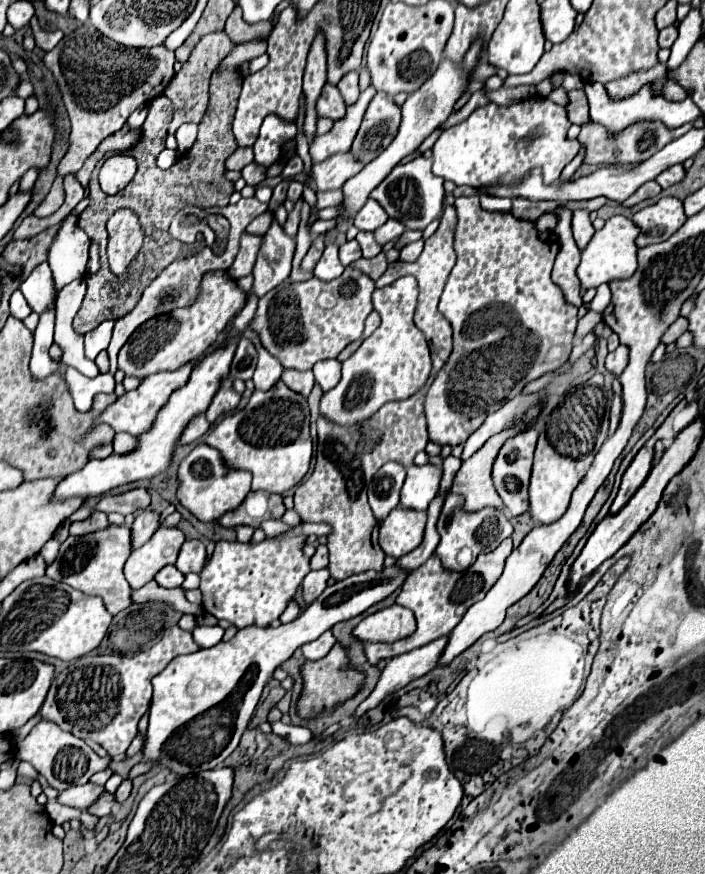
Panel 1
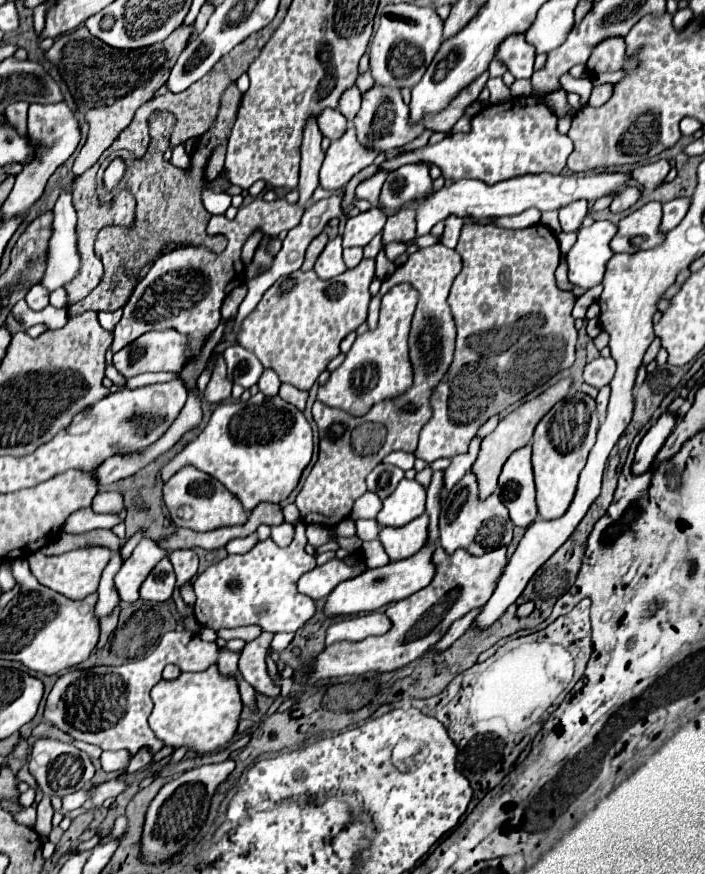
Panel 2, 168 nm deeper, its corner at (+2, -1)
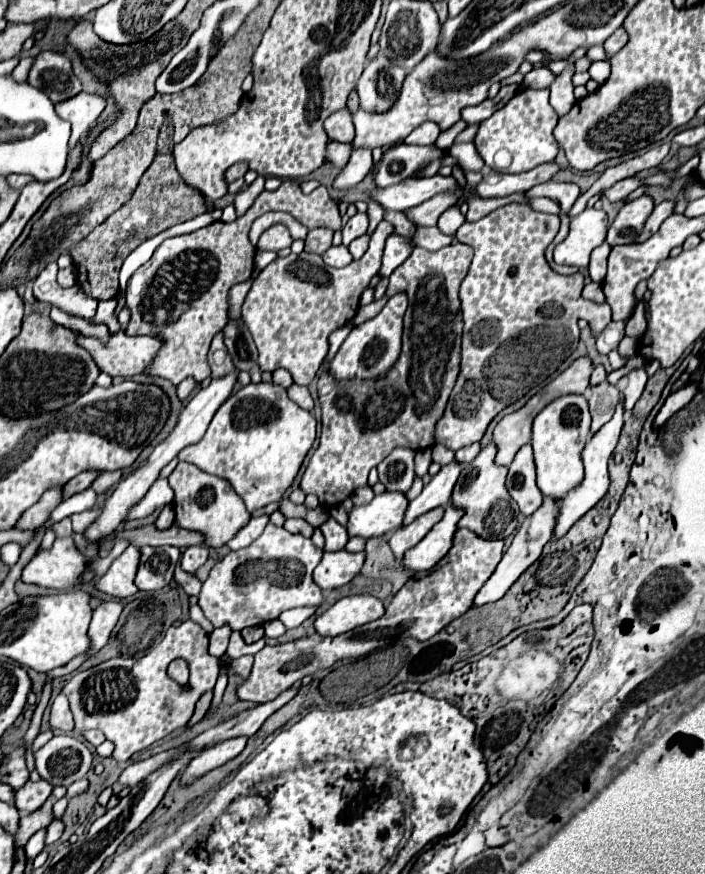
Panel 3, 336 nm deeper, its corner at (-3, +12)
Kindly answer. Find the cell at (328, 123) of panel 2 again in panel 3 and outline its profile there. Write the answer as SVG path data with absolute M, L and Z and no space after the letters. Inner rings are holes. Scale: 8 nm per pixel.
M339 109L339 111L331 113L331 115L325 119L325 131L327 131L329 139L333 139L333 141L351 143L351 139L355 137L353 115L351 115L351 111Z

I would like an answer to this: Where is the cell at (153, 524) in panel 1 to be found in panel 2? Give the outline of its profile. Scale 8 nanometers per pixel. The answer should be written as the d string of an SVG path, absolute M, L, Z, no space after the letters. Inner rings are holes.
M114 554L102 572L102 580L100 580L100 588L98 588L98 602L94 608L94 616L98 622L102 618L110 616L118 604L118 594L114 592L114 572L118 572L120 566L122 566L120 554Z

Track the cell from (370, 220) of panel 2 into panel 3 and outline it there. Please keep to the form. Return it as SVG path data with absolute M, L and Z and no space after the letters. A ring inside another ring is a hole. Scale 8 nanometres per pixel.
M357 213L353 215L347 225L343 227L343 245L349 245L353 239L361 237L363 233L367 233L369 227L369 215L367 213Z

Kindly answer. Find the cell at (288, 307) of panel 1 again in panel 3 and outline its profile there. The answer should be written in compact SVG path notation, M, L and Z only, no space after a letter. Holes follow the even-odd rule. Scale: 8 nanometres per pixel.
M379 223L371 233L367 253L341 269L329 267L319 255L303 251L299 255L291 253L287 257L277 257L255 277L243 303L243 323L259 349L261 371L283 367L297 385L309 385L313 381L327 357L329 335L355 317L361 293L381 269L385 239L391 233L391 223Z

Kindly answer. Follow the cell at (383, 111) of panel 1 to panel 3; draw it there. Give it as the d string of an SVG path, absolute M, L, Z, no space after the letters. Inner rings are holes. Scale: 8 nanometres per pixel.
M379 53L357 81L361 109L369 113L389 111L395 105L395 99L399 99L405 77L407 73L399 65L393 65Z

